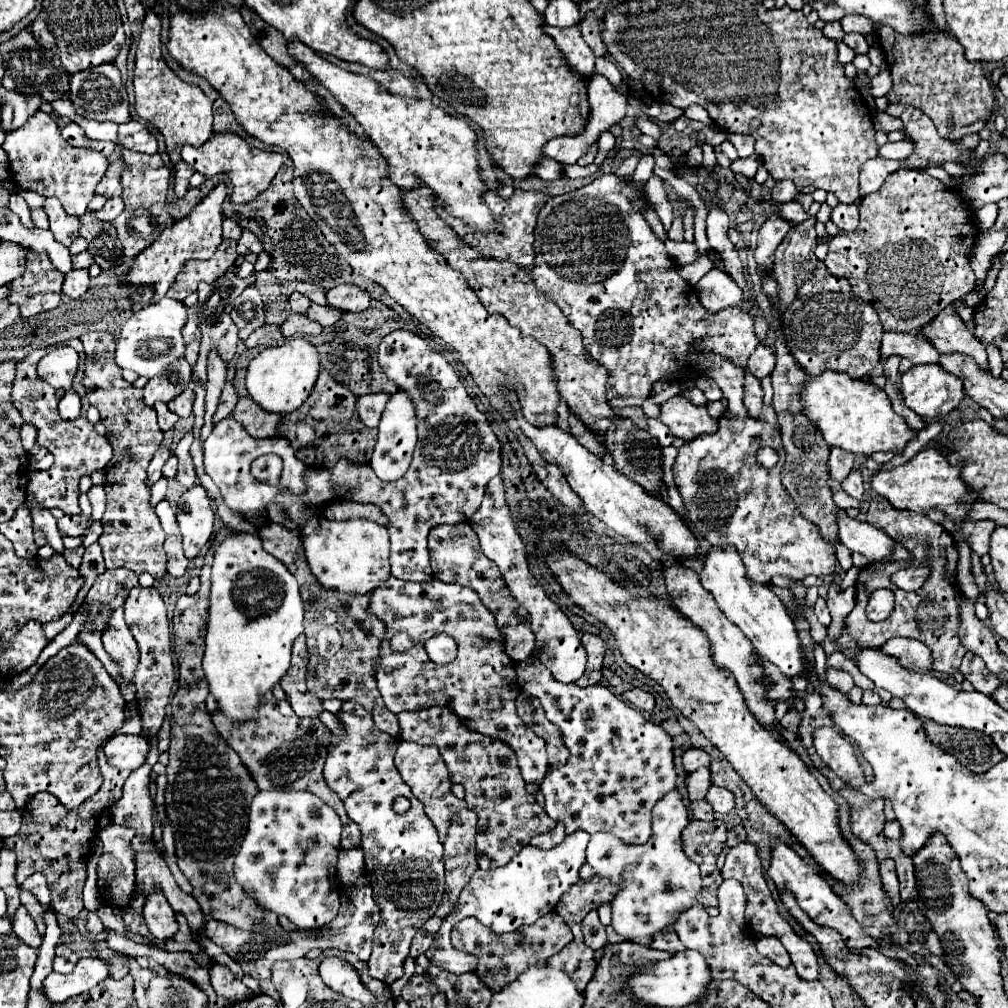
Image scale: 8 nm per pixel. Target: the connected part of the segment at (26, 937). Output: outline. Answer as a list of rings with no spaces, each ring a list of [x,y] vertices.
[[[18,907],[14,919],[12,919],[12,927],[14,933],[18,935],[18,939],[22,943],[26,943],[28,947],[38,949],[42,945],[42,935],[36,931],[36,925],[32,921],[32,917],[28,915],[28,911],[24,911],[24,907]]]

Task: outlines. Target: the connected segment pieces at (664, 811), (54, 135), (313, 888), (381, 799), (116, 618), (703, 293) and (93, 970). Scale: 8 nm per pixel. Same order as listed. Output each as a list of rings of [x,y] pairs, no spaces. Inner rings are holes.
[[[678,789],[668,791],[652,809],[652,835],[642,845],[628,845],[608,833],[594,833],[586,847],[586,859],[596,875],[622,887],[612,899],[612,927],[624,939],[670,931],[676,919],[688,911],[702,891],[700,867],[682,851],[682,829],[688,825],[688,809]]]
[[[42,111],[32,115],[22,127],[6,131],[2,149],[8,153],[8,163],[10,163],[8,179],[18,189],[36,191],[44,197],[58,197],[64,211],[74,217],[82,217],[86,213],[86,207],[94,197],[96,185],[108,167],[108,159],[102,153],[70,147],[66,139],[62,139],[56,121]],[[24,153],[30,155],[26,155],[24,159]]]
[[[258,791],[250,803],[248,833],[234,861],[234,877],[262,909],[284,915],[298,929],[328,925],[340,907],[336,863],[342,821],[310,791]]]
[[[344,703],[338,717],[346,727],[346,737],[336,739],[330,747],[324,765],[324,779],[344,801],[348,817],[358,823],[362,831],[366,871],[372,881],[374,901],[380,907],[380,923],[374,931],[368,975],[390,985],[402,977],[402,965],[416,931],[428,921],[428,917],[432,917],[442,899],[442,845],[436,827],[424,813],[424,805],[412,795],[410,787],[400,779],[400,773],[394,767],[398,739],[376,729],[370,711],[356,707],[356,703]],[[398,795],[412,801],[412,807],[404,815],[392,811],[392,801]]]
[[[114,611],[114,615],[108,621],[108,629],[102,635],[104,649],[112,657],[112,661],[120,667],[120,677],[130,685],[134,683],[134,673],[138,667],[138,645],[128,631],[128,625],[124,623],[124,617],[120,611]]]
[[[712,267],[698,283],[696,283],[696,293],[698,293],[698,299],[700,303],[716,313],[728,305],[738,305],[742,301],[742,289],[736,287],[734,279],[724,273],[722,269],[716,269]]]
[[[86,957],[80,959],[76,969],[68,975],[52,973],[44,979],[44,991],[50,1003],[62,1003],[72,995],[80,995],[82,991],[90,991],[100,981],[110,977],[110,961],[102,957]]]

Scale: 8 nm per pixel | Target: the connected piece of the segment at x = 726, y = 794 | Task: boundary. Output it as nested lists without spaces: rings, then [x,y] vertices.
[[[712,785],[708,795],[706,795],[706,801],[714,807],[716,813],[730,813],[734,809],[734,797],[732,797],[732,791],[728,789],[722,789],[722,787],[716,787]]]

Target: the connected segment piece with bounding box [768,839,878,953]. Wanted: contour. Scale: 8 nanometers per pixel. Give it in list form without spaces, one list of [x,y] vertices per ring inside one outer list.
[[[772,839],[772,865],[768,869],[768,875],[770,879],[776,883],[778,891],[788,891],[790,895],[794,895],[794,899],[798,901],[798,905],[806,911],[806,915],[818,923],[818,925],[828,925],[832,929],[836,929],[844,939],[846,939],[846,945],[856,951],[856,953],[862,953],[864,947],[876,947],[878,943],[868,937],[864,933],[864,929],[860,929],[860,923],[856,923],[856,919],[852,917],[852,913],[848,911],[848,907],[844,905],[844,901],[832,893],[832,887],[830,883],[826,881],[824,875],[816,873],[816,869],[812,865],[808,865],[802,857],[796,855],[794,849],[790,849],[788,845],[780,843],[778,839]]]

